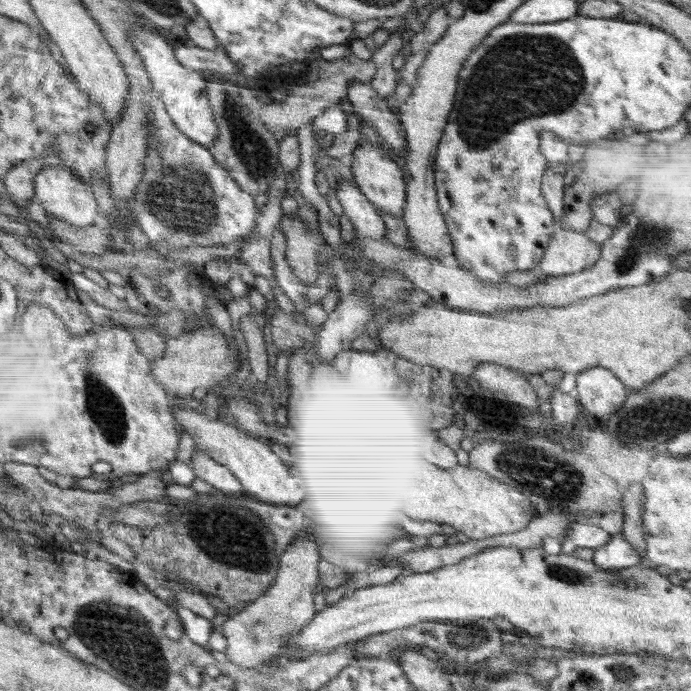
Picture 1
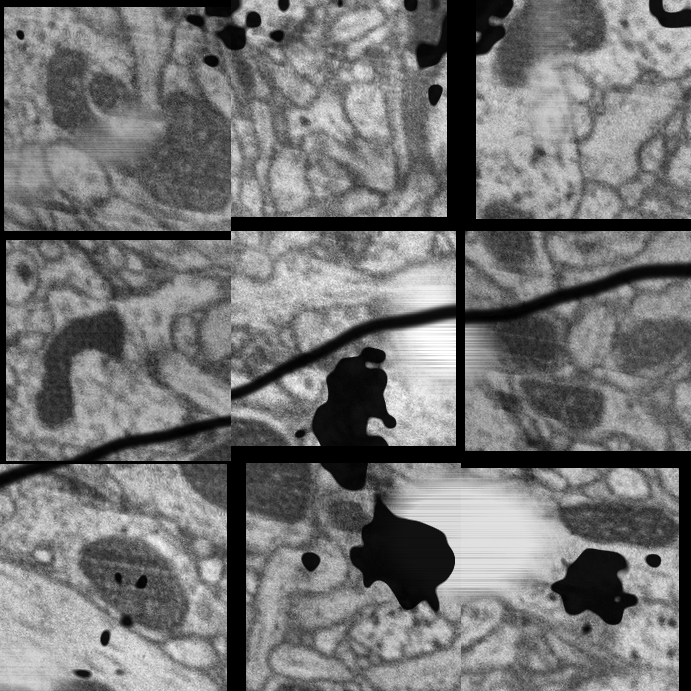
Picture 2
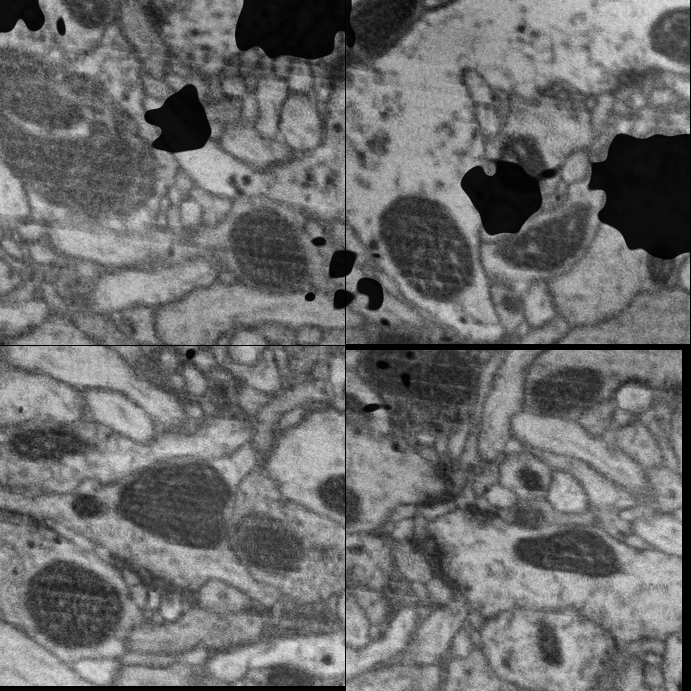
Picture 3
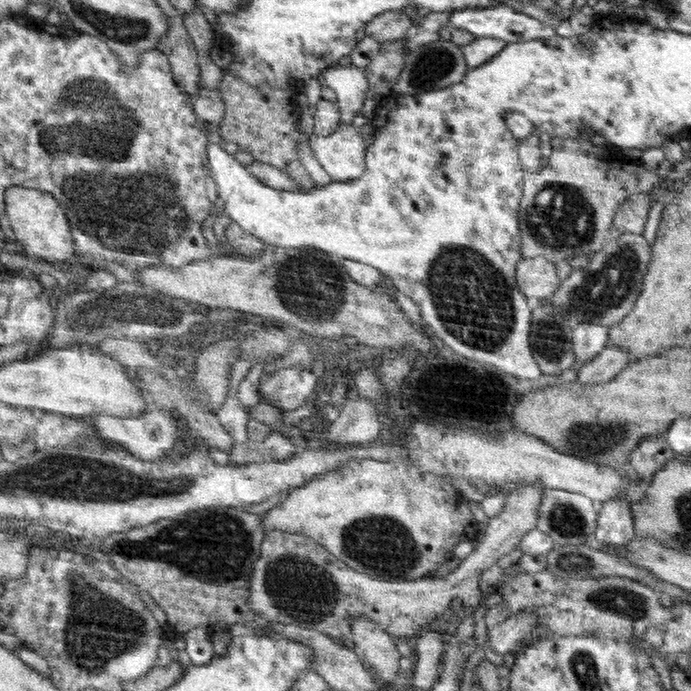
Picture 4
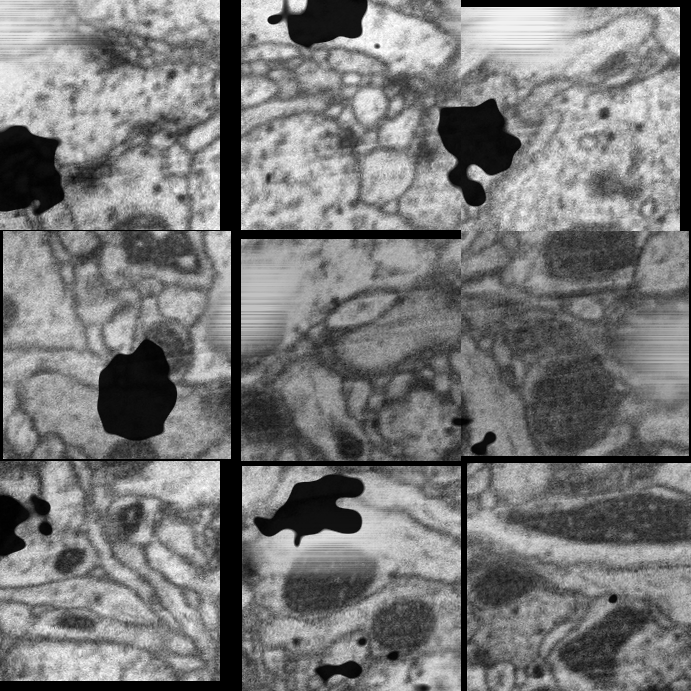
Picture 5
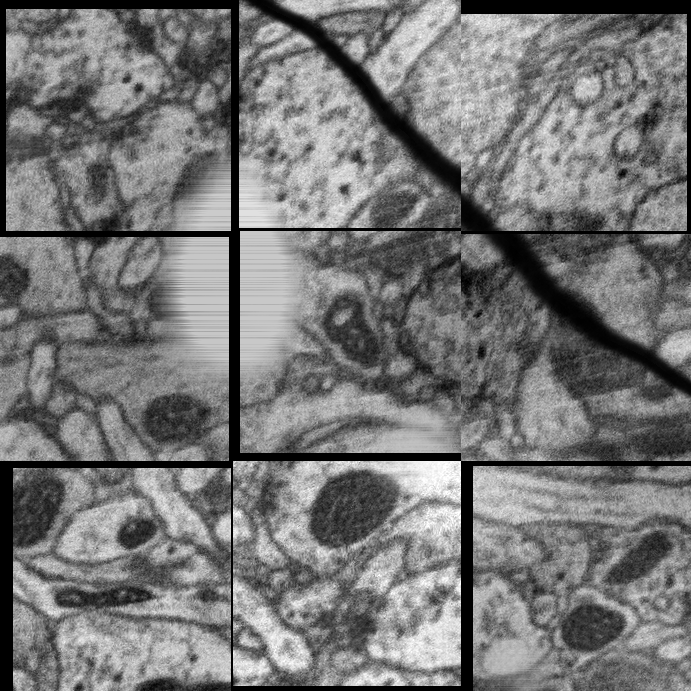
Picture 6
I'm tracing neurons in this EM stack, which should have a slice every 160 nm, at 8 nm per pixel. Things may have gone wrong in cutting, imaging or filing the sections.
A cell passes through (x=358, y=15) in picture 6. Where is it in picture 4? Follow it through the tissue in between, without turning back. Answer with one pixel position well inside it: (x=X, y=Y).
(x=393, y=26)

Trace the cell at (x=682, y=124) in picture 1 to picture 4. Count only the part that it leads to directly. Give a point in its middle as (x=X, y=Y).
(x=568, y=208)

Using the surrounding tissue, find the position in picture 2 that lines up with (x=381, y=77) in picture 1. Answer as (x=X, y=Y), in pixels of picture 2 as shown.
(x=378, y=22)

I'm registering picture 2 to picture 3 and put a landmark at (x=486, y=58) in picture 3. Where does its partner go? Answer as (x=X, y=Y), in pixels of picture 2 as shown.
(x=578, y=42)

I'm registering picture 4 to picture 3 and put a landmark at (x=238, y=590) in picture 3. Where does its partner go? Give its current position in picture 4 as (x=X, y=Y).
(x=268, y=634)

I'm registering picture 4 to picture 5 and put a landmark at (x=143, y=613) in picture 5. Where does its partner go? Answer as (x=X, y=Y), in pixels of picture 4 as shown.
(x=542, y=602)

